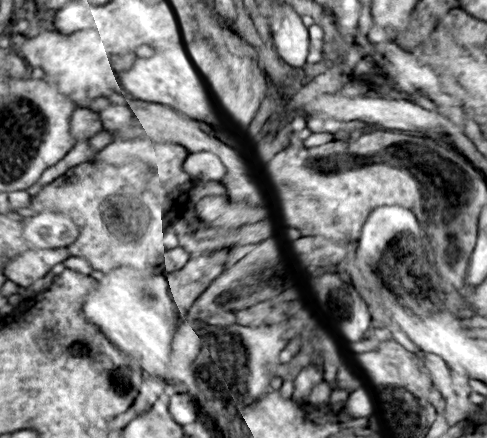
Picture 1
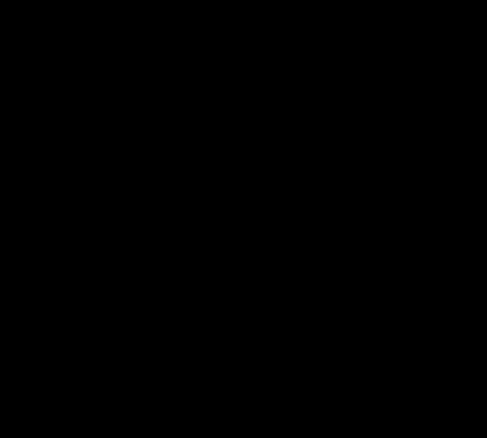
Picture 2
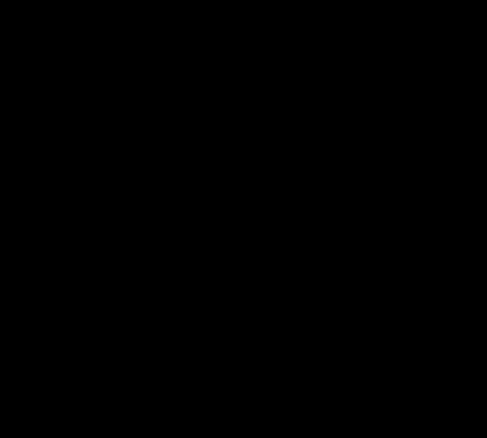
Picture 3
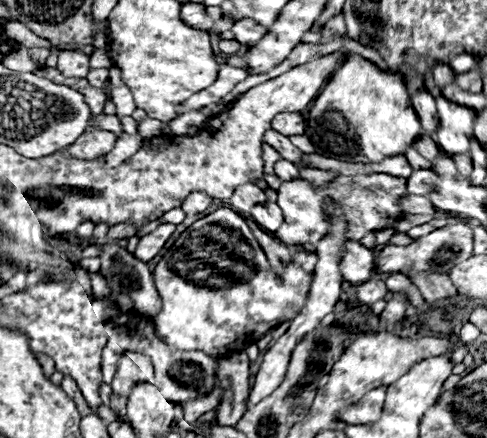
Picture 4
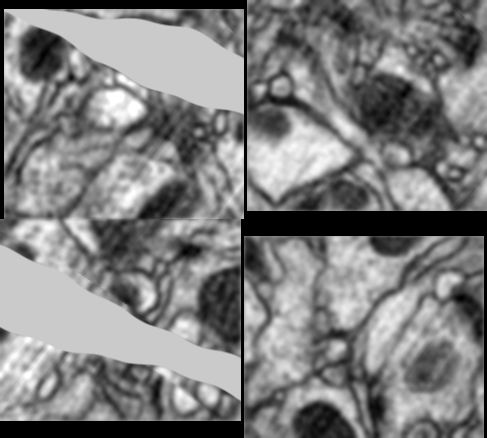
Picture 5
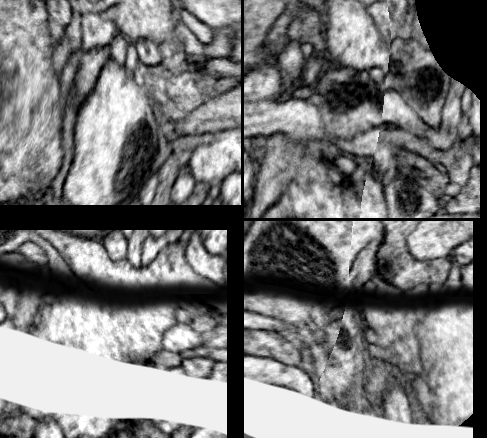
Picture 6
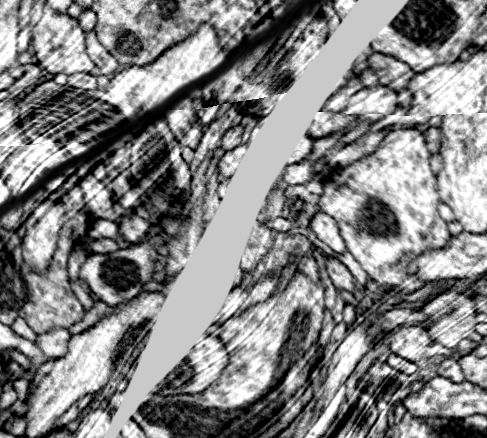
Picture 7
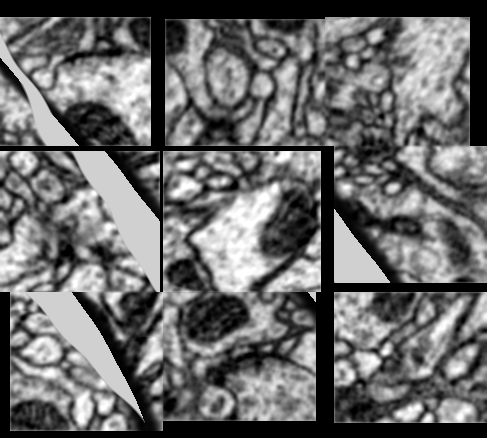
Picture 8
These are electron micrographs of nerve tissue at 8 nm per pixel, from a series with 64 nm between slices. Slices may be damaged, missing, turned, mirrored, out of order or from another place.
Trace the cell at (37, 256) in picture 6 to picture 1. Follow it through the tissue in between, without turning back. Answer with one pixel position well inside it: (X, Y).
(150, 388)

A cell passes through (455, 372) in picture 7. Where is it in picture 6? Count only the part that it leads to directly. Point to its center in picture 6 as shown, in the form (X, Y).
(466, 251)

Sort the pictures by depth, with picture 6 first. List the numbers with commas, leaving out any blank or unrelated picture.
6, 4, 8, 5, 1, 7

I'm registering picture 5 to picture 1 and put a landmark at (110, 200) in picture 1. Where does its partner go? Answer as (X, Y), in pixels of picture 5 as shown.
(410, 377)

